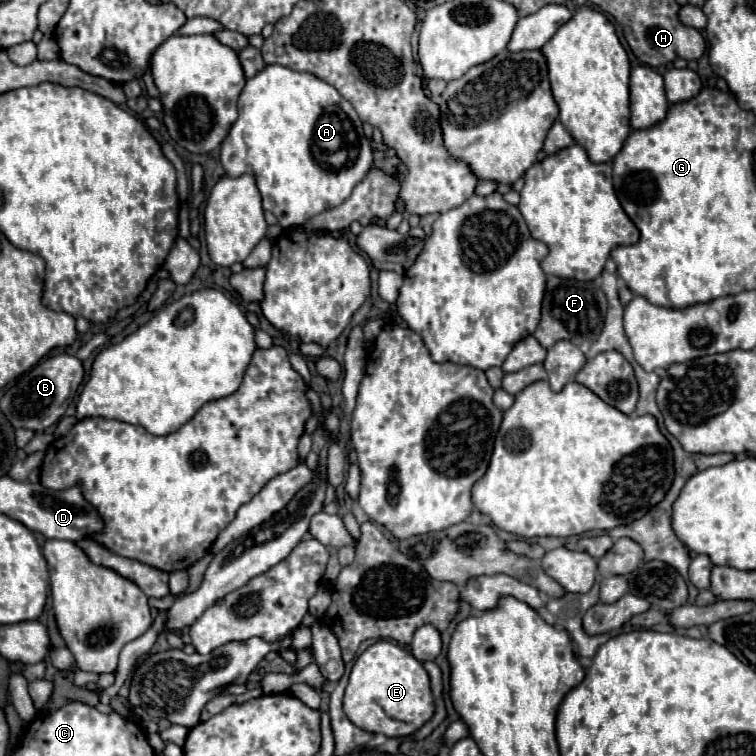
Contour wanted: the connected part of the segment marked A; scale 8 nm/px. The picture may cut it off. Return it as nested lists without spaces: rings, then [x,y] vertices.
[[[267,66],[249,78],[239,102],[239,118],[221,144],[221,164],[229,176],[253,174],[263,196],[263,208],[271,212],[283,228],[301,226],[307,218],[343,204],[353,188],[365,180],[373,154],[363,134],[355,108],[327,82],[287,66]]]

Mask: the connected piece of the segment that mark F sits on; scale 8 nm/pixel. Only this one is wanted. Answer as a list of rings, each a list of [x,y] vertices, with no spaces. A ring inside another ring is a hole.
[[[549,276],[547,292],[543,298],[541,322],[533,336],[543,348],[551,348],[557,340],[573,340],[577,346],[581,346],[583,342],[593,342],[599,338],[605,314],[607,314],[605,294],[593,282],[577,282]]]

